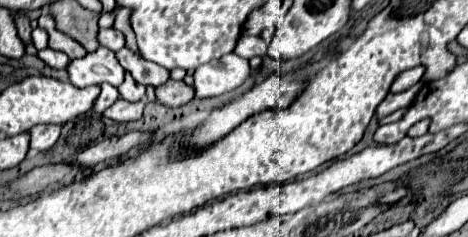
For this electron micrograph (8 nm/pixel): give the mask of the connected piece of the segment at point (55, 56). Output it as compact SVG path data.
M43 49L39 51L39 57L53 69L65 69L69 65L69 57L61 55L59 51L51 51L51 49Z

